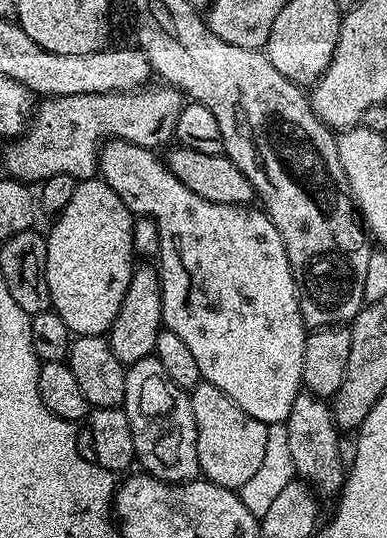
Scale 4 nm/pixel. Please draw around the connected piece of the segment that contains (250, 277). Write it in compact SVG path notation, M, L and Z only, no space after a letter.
M111 140L100 153L98 169L101 178L116 193L116 197L120 197L120 201L124 201L127 209L135 216L150 218L156 223L156 229L159 230L159 253L156 259L160 264L162 277L162 326L165 330L176 333L176 337L180 337L180 341L184 341L184 345L188 345L203 380L216 385L216 389L220 389L228 397L232 397L232 401L236 401L236 405L240 405L240 409L244 409L244 413L248 413L248 417L256 417L256 421L267 425L285 423L288 413L292 413L292 401L296 401L299 391L303 390L302 366L304 365L308 328L300 313L298 290L294 284L292 269L288 265L288 253L284 249L284 241L280 241L280 233L276 233L265 210L250 211L254 209L246 205L206 201L204 197L192 193L192 189L188 189L188 185L184 185L178 180L166 168L165 162L159 156L157 159L154 155L157 154L149 147L138 147L134 143L125 143L122 140Z

